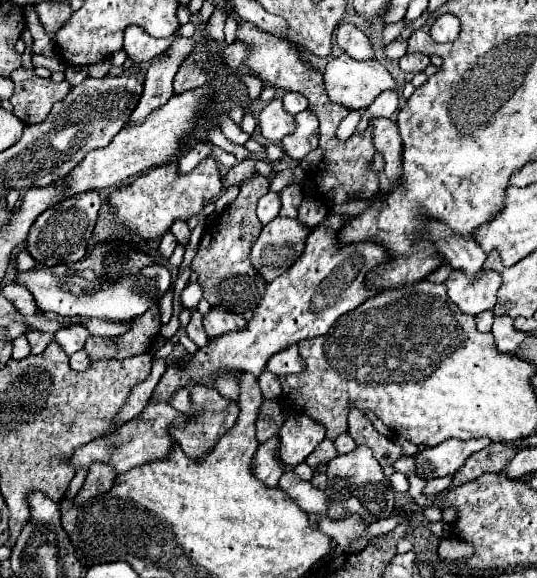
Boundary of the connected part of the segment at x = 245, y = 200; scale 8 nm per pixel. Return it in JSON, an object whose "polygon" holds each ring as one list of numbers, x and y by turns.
{"polygon":[[253,175,243,181,239,197,221,213,219,223,209,223,199,241,199,251,191,261,191,269,197,273,197,281,203,289,203,297,211,303,211,307,229,309,231,313,243,315,245,311,253,311,261,295,265,293,265,279,251,265,251,247,261,233,261,223,255,215,255,205,259,197,269,191,269,179,261,175]]}

